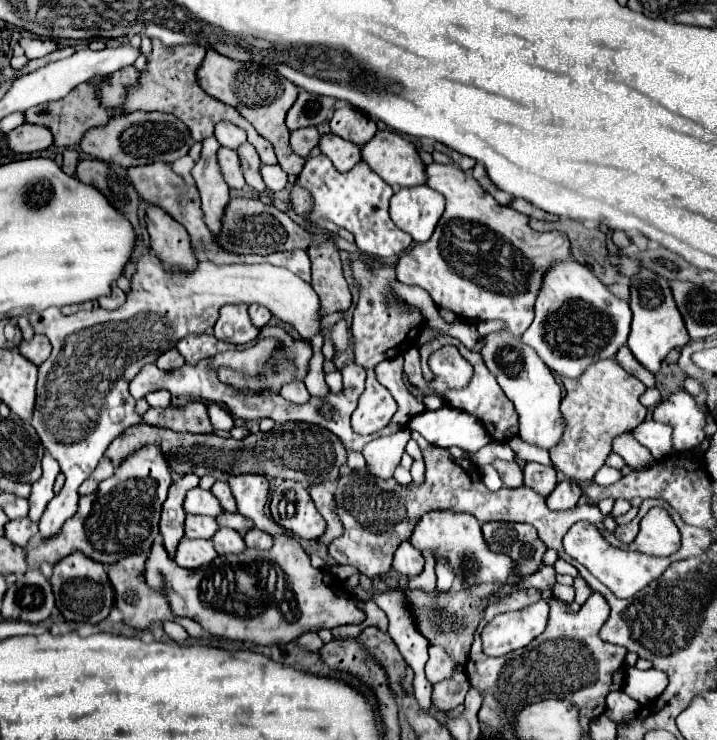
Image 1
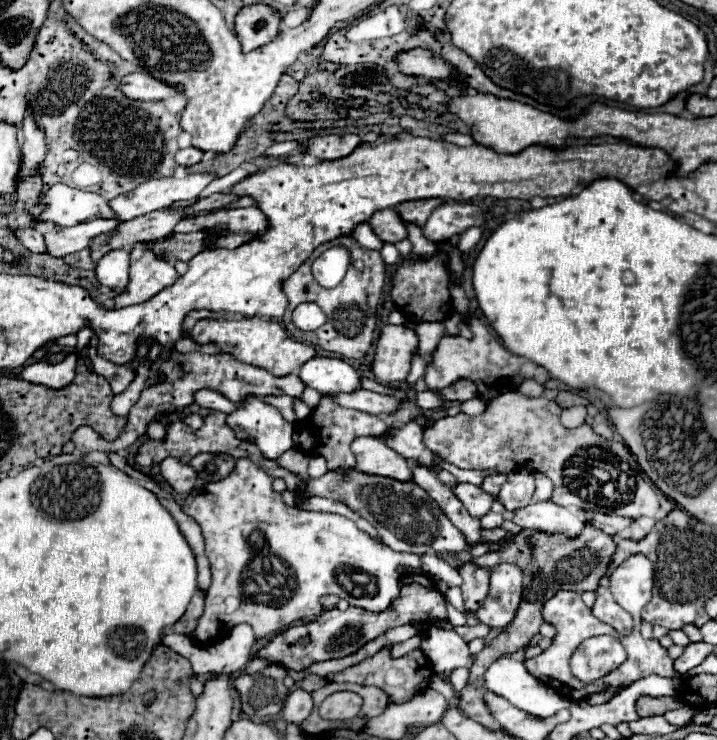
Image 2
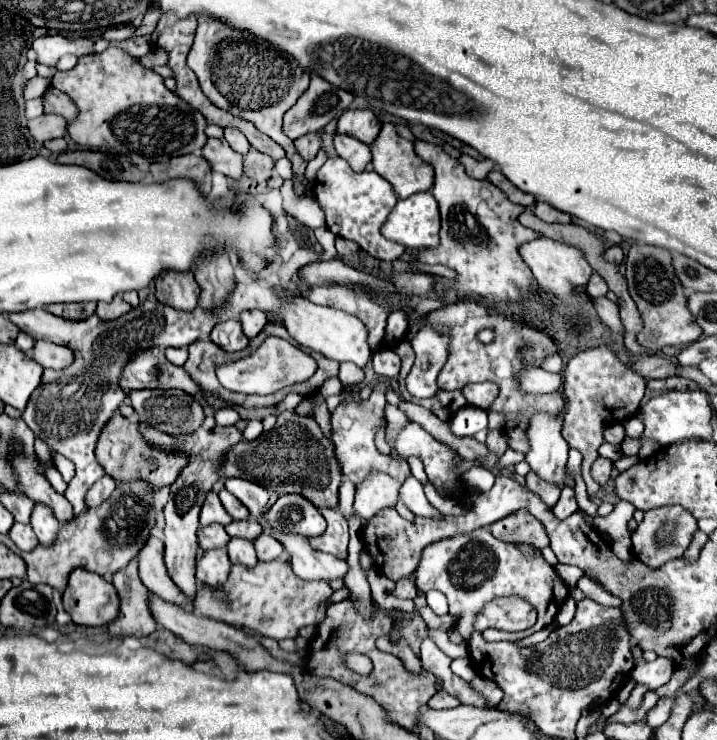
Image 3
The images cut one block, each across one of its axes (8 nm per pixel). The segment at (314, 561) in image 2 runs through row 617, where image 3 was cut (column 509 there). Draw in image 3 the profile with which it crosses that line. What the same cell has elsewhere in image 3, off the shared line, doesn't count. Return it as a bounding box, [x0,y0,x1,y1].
[414,140,540,316]

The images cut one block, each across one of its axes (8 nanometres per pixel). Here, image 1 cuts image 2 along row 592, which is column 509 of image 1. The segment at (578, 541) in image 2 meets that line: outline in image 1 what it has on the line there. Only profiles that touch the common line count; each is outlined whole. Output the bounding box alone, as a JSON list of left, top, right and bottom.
[482,522,546,576]

